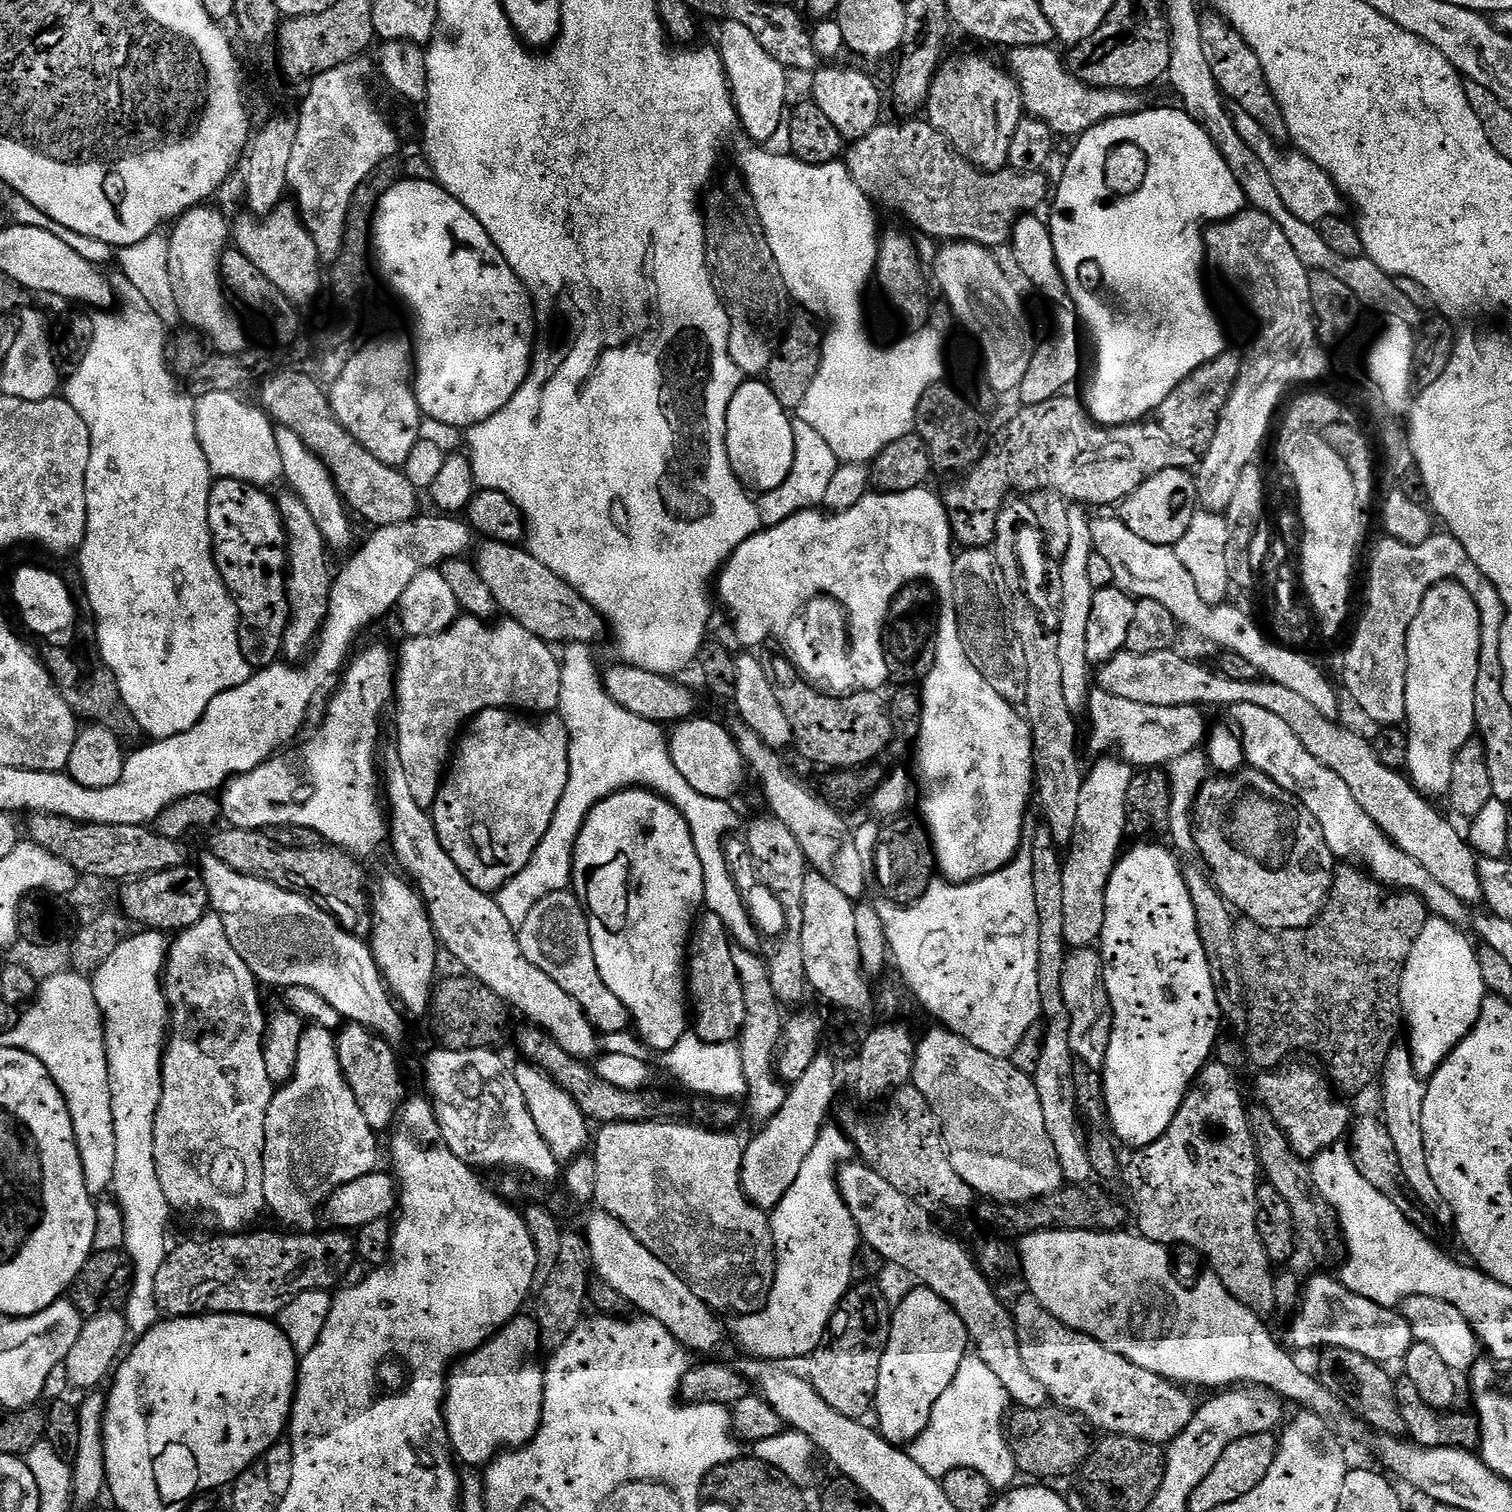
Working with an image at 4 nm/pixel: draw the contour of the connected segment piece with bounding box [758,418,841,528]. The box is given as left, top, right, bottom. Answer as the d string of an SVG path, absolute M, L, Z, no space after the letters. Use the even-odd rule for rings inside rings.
M793 419L794 430L794 466L790 466L790 474L786 474L786 482L774 490L763 493L759 497L760 523L764 528L778 526L778 522L786 522L799 512L807 512L823 505L826 498L826 490L834 478L834 474L840 469L841 461L837 460L834 450L830 450L826 438L814 430L814 426L800 419Z

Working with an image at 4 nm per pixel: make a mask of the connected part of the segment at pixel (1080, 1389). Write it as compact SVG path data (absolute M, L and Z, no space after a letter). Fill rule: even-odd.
M1023 1294L1011 1305L1012 1321L1018 1334L1018 1346L1022 1350L1022 1358L1029 1368L1030 1374L1042 1382L1048 1391L1048 1399L1055 1407L1069 1413L1084 1417L1093 1429L1113 1436L1129 1436L1145 1440L1151 1444L1167 1446L1190 1426L1192 1416L1197 1405L1187 1396L1185 1389L1179 1383L1166 1380L1163 1376L1154 1374L1150 1370L1142 1370L1142 1366L1134 1366L1122 1354L1114 1354L1102 1342L1074 1330L1063 1324L1050 1310L1038 1302L1031 1294Z

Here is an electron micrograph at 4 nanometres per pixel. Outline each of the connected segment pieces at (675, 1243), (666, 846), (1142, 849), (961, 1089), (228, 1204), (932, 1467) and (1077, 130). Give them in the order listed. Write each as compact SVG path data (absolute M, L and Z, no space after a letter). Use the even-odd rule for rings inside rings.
M643 1120L642 1122L626 1122L625 1124L605 1124L599 1129L600 1133L595 1133L594 1157L597 1164L597 1190L595 1203L599 1211L608 1212L618 1222L625 1224L634 1238L646 1246L656 1256L660 1256L674 1274L678 1274L698 1294L698 1298L708 1301L709 1305L717 1313L736 1312L737 1317L748 1316L751 1312L758 1312L768 1303L768 1296L772 1293L774 1278L776 1277L776 1243L772 1233L772 1221L769 1213L756 1204L748 1201L748 1196L744 1193L744 1187L740 1181L742 1174L742 1158L744 1157L745 1145L740 1144L740 1140L728 1130L713 1130L707 1126L697 1126L695 1123L680 1124L684 1122L665 1122L662 1120Z
M616 790L602 802L598 802L590 810L581 832L578 834L576 848L573 851L571 887L584 905L588 913L587 939L594 946L594 962L598 962L598 974L602 974L602 982L610 986L610 991L626 1006L631 1023L649 1049L657 1054L669 1052L677 1042L689 1031L690 1004L686 999L686 957L690 947L690 937L694 927L694 918L699 917L704 902L704 875L702 874L702 858L698 858L698 850L694 850L694 838L690 834L690 826L681 812L669 800L665 800L656 792L647 790Z
M1136 844L1116 861L1106 886L1106 922L1098 951L1104 959L1104 988L1112 1003L1112 1041L1102 1075L1108 1124L1114 1136L1116 1131L1115 1139L1121 1145L1129 1144L1132 1150L1154 1143L1168 1129L1192 1081L1213 1059L1212 1047L1222 1025L1185 869L1176 859L1177 853L1171 847Z
M944 1035L948 1036L921 1039L917 1043L911 1083L922 1090L926 1102L930 1102L934 1114L938 1114L950 1162L954 1170L958 1170L958 1178L971 1186L973 1193L980 1195L981 1192L984 1198L1004 1206L1026 1204L1065 1187L1054 1142L1050 1142L1050 1134L1046 1134L1046 1118L1042 1118L1042 1102L1038 1098L1035 1079L1015 1068L1007 1059L994 1056L982 1059L978 1046L962 1036Z
M215 914L202 917L194 926L179 933L171 941L167 965L163 971L163 990L168 999L170 1009L170 1035L164 1050L162 1066L162 1098L158 1106L158 1114L154 1122L154 1166L158 1170L158 1182L162 1186L162 1194L166 1194L169 1209L180 1212L205 1212L216 1219L221 1233L240 1234L251 1229L252 1224L265 1211L264 1191L262 1190L262 1170L264 1169L264 1147L266 1146L266 1110L270 1110L270 1102L274 1095L274 1086L266 1074L264 1061L264 1034L266 1031L266 1011L260 1005L260 992L256 975L238 958L238 950L230 946L230 938L226 938L226 926L222 926L222 918Z
M969 1354L958 1366L958 1374L954 1374L954 1382L950 1382L950 1386L946 1386L946 1394L942 1394L942 1398L938 1398L926 1430L917 1440L912 1441L910 1454L914 1458L914 1462L918 1462L918 1466L922 1466L922 1470L926 1470L926 1474L931 1476L942 1478L946 1474L950 1474L950 1470L969 1468L978 1470L982 1474L982 1478L986 1478L986 1482L990 1482L992 1489L1011 1489L1017 1483L1018 1469L1012 1453L1010 1436L1006 1431L1006 1417L1009 1412L1008 1395L1002 1382L998 1382L998 1378L994 1375L994 1370L990 1370L990 1366L986 1366L986 1362L982 1362L979 1356Z
M1022 46L1007 53L1007 71L1016 79L1020 87L1022 108L1027 115L1038 118L1050 126L1057 137L1079 138L1103 120L1113 120L1115 116L1133 116L1149 107L1143 91L1126 92L1123 88L1095 88L1070 74L1063 55L1059 56L1052 46Z

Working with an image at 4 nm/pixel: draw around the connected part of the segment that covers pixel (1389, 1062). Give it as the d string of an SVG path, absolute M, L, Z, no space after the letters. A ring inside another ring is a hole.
M1393 1046L1384 1063L1382 1084L1384 1080L1384 1125L1390 1130L1390 1139L1398 1150L1398 1158L1402 1158L1402 1170L1406 1174L1406 1182L1410 1182L1410 1190L1420 1199L1429 1217L1440 1224L1451 1225L1452 1208L1442 1198L1434 1177L1430 1174L1430 1166L1426 1166L1426 1138L1422 1138L1422 1102L1424 1101L1425 1081L1414 1070L1412 1053L1407 1047Z

